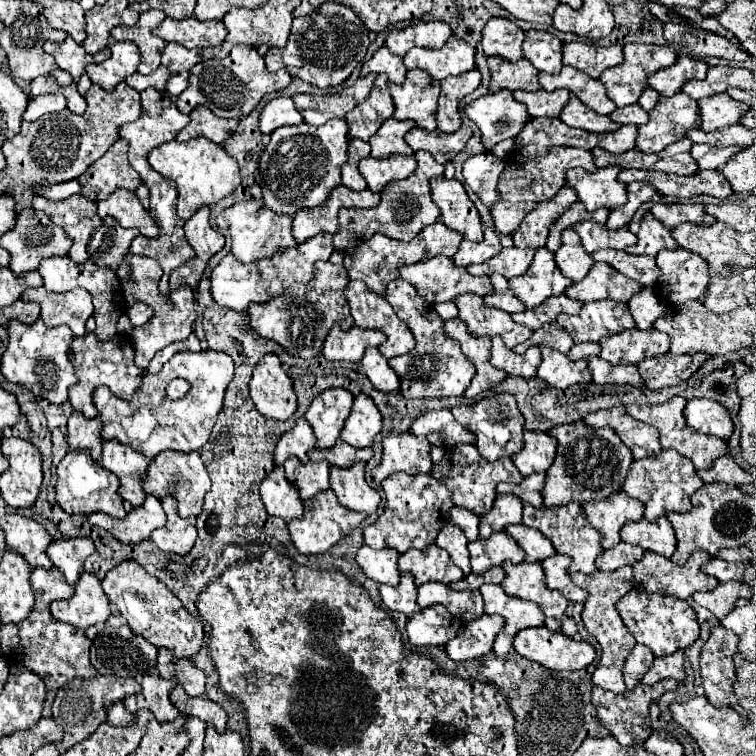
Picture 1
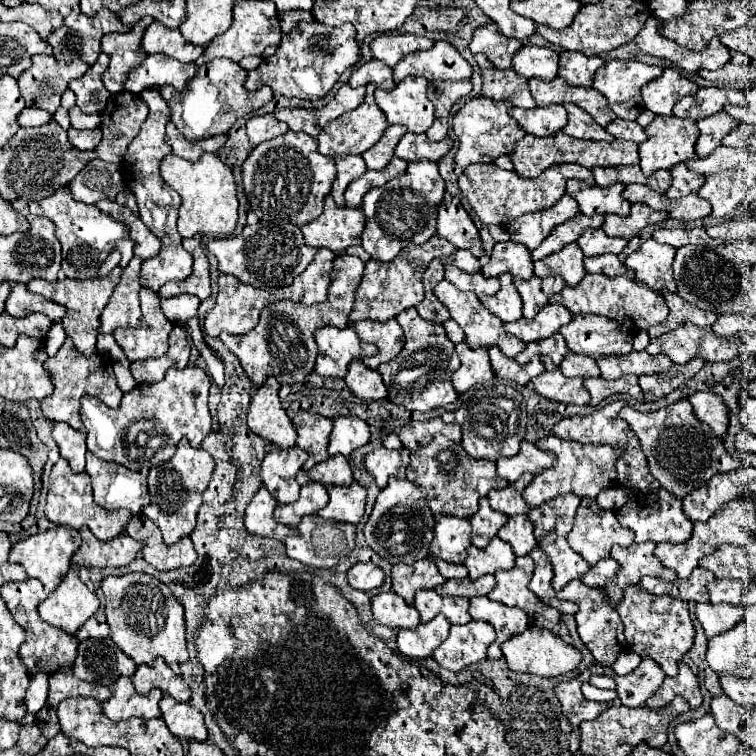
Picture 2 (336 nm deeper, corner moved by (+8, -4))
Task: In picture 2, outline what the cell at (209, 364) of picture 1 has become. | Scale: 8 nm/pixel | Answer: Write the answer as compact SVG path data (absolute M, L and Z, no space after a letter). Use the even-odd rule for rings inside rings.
M197 366L183 370L171 368L165 378L153 384L137 384L123 394L119 408L109 408L95 396L81 398L81 420L87 432L87 450L101 460L127 466L131 470L161 466L175 454L181 438L187 438L193 448L199 448L211 432L211 414L207 408L211 378Z

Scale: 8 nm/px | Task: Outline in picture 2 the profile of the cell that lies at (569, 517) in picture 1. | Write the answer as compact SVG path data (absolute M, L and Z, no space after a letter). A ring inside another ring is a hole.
M563 494L559 498L553 498L551 502L545 502L543 506L533 508L527 514L527 518L535 526L535 538L539 540L539 548L549 556L549 560L553 564L553 574L555 574L553 576L553 588L555 590L561 590L569 580L581 578L589 570L587 560L581 554L577 554L575 550L571 550L571 546L567 542L567 534L571 532L573 518L575 518L575 510L577 510L579 502L581 502L579 496L575 496L575 494Z

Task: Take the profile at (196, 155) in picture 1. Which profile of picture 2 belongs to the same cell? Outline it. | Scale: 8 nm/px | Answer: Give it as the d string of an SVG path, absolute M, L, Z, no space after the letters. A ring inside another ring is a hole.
M175 154L163 158L161 178L175 188L181 196L179 222L177 230L183 238L191 238L195 234L215 234L229 236L237 224L237 194L235 180L231 168L219 160L217 154L203 154L197 162L189 162Z

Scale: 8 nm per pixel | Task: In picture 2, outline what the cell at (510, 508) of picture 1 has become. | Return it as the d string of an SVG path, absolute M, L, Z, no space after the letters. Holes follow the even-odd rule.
M481 498L479 500L479 510L469 518L471 522L471 544L477 548L485 548L489 544L489 540L497 534L497 530L507 522L509 518L505 514L495 512L489 506L489 498Z

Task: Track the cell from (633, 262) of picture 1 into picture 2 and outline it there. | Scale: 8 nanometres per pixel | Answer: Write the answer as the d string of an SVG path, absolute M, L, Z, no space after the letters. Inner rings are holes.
M601 254L595 258L585 258L585 270L587 272L599 272L605 276L627 276L635 278L633 270L627 270L627 266L617 258L617 254Z

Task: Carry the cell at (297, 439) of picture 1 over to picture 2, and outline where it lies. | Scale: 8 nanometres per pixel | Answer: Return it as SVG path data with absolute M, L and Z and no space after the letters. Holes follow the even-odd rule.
M293 446L293 448L287 448L287 450L273 448L265 456L265 460L261 464L261 480L267 486L267 490L275 496L275 500L279 504L289 504L289 502L295 502L295 498L299 498L299 484L295 480L295 474L303 466L305 460L307 460L307 452L303 448L299 448L299 446Z

